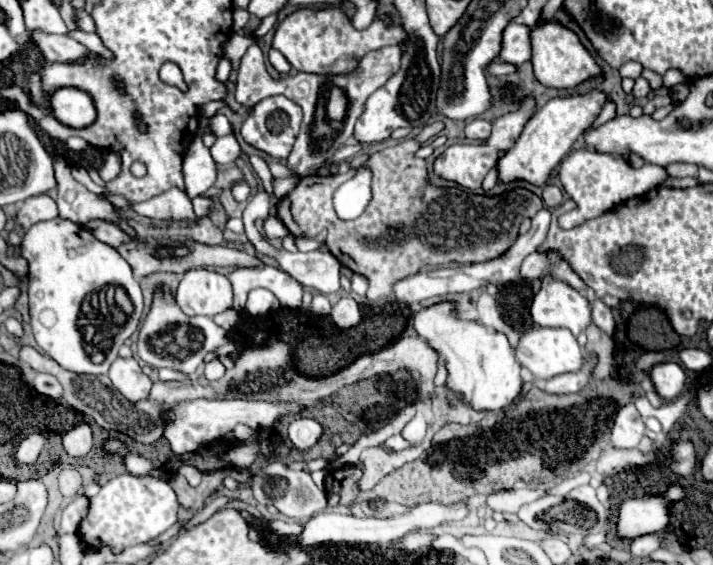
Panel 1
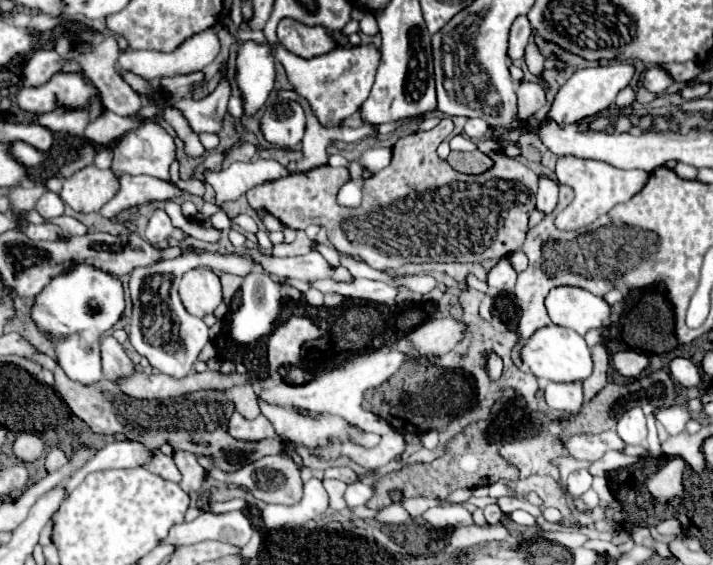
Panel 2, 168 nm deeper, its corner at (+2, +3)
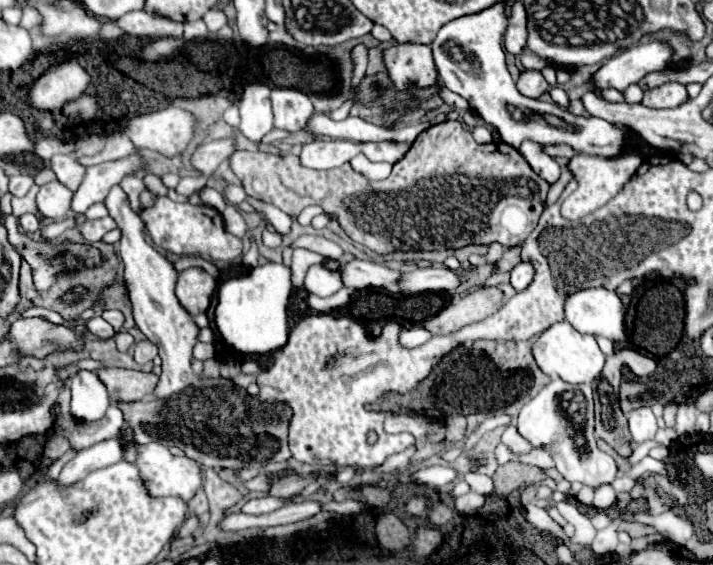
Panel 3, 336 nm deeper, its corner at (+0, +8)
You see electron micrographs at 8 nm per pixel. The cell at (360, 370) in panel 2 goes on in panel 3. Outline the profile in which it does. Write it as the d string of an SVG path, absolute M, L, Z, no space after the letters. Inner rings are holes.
M415 324L411 326L410 329L404 328L399 334L399 344L403 348L417 348L421 346L423 342L427 342L431 338L431 334L427 330L423 330L420 324Z

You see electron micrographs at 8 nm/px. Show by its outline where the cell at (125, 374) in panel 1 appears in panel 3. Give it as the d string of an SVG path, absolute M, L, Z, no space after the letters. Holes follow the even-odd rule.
M91 318L91 320L87 322L87 328L89 328L95 336L99 336L101 340L109 340L109 338L115 336L115 330L113 330L111 324L105 322L103 318Z

